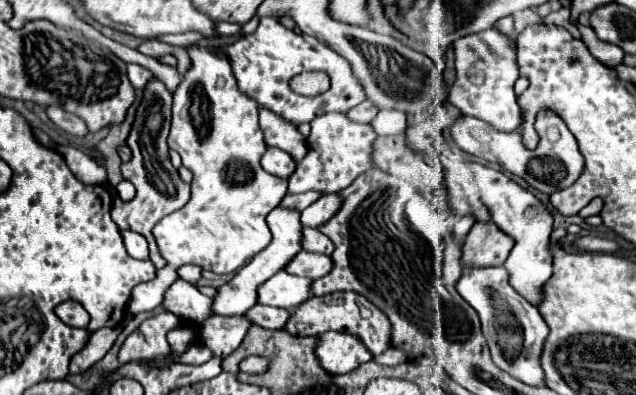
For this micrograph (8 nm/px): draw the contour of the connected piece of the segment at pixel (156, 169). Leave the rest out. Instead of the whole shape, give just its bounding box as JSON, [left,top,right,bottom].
[111,78,189,268]

